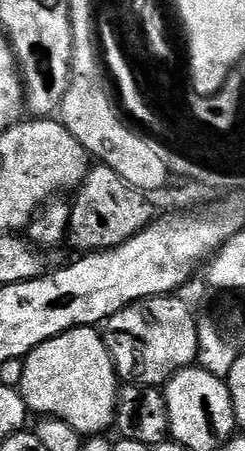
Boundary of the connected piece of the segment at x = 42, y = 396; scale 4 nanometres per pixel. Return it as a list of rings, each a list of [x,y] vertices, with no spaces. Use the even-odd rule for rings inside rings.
[[[84,327],[65,331],[27,354],[17,388],[32,414],[69,423],[69,427],[84,435],[103,435],[115,423],[121,378],[115,372],[102,332]]]

